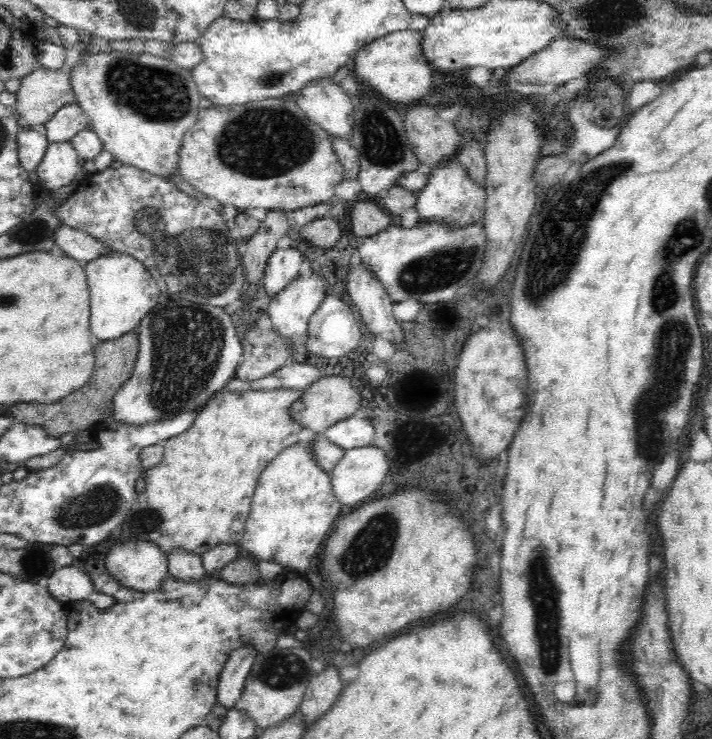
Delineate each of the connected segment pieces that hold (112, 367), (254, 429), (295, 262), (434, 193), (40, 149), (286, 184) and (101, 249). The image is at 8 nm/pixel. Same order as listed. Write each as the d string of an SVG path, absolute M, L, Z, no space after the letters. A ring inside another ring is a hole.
M137 330L126 332L117 339L96 342L94 352L95 367L84 386L58 400L58 404L16 404L16 408L10 408L10 414L15 420L41 427L50 436L59 439L62 434L96 428L98 423L112 415L114 394L132 376L139 352Z
M226 387L214 394L202 406L197 419L186 430L168 440L164 448L164 458L158 466L146 472L144 492L137 496L128 516L123 520L126 535L120 538L133 538L156 543L162 552L170 552L178 547L184 551L201 555L218 544L234 544L244 534L245 522L250 514L250 502L258 476L284 448L296 444L300 438L302 425L291 419L290 407L303 392L278 388L274 391L232 392Z
M290 246L285 249L274 248L266 260L262 281L270 297L277 296L282 289L288 287L298 276L303 260L303 253Z
M454 159L453 162L437 163L426 176L424 188L417 194L419 222L444 222L450 227L468 227L482 220L485 213L487 192L484 186L476 184L465 168Z
M24 129L18 132L16 140L18 161L20 166L24 168L24 171L33 175L33 171L36 170L40 160L46 152L47 135L39 134L35 129Z
M268 99L259 101L250 101L243 105L216 106L207 109L199 109L197 121L188 132L184 135L180 150L178 150L178 164L176 173L180 175L182 180L188 182L194 187L194 190L206 194L207 198L216 198L220 204L225 206L234 206L237 210L245 210L247 208L264 208L270 211L280 209L283 211L294 211L296 208L305 206L314 206L320 202L327 202L334 196L334 188L338 182L344 179L344 166L339 161L337 154L332 146L331 136L325 130L322 130L316 123L312 122L298 107L294 99Z
M62 222L54 230L54 238L52 239L54 239L56 250L65 252L70 258L78 262L90 262L90 260L112 251L110 247L94 239L82 229L74 230Z

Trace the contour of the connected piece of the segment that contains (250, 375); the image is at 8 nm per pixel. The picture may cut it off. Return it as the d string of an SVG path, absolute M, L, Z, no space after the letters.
M254 322L242 334L242 360L235 377L243 381L260 380L292 362L294 342L283 338L272 328L264 330L262 324Z

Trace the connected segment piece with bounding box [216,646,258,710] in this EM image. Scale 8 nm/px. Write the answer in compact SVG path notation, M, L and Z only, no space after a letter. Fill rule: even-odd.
M243 646L238 650L234 649L234 652L230 654L217 684L216 703L218 705L222 705L226 710L233 709L236 706L245 687L245 678L250 672L254 656L257 653L256 649Z

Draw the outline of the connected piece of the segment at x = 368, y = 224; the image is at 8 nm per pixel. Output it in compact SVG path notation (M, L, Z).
M360 196L352 202L350 224L355 236L365 236L367 239L382 232L390 223L390 217L376 201Z

